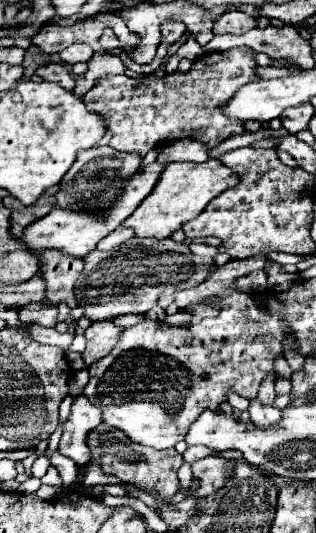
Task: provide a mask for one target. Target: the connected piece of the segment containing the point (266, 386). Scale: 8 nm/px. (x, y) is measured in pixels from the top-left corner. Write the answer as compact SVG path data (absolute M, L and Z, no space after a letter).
M271 373L271 377L267 377L267 381L263 381L263 385L259 387L259 401L263 403L263 405L273 405L273 401L275 401L275 397L277 397L277 393L275 393L275 379L277 379L277 375L275 373Z

